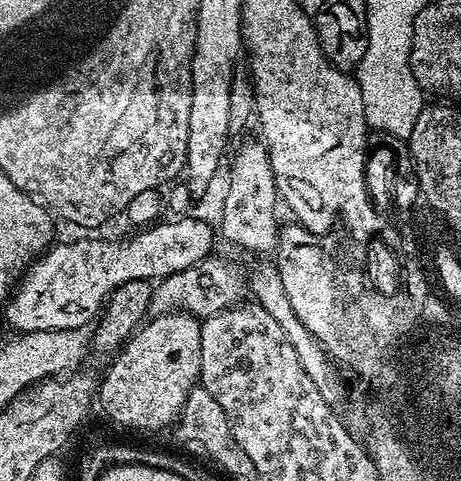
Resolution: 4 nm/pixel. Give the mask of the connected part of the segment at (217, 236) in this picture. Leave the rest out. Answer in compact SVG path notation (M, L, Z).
M286 211L279 212L273 217L274 235L273 242L269 248L257 248L254 245L246 244L244 241L238 241L238 238L230 237L223 226L219 226L212 235L210 245L207 246L206 253L198 257L198 262L194 267L202 269L206 263L218 263L226 271L234 275L234 299L224 303L222 307L214 309L211 316L225 316L228 313L237 312L239 309L259 309L259 312L266 313L267 317L275 319L276 315L284 317L284 311L293 311L294 319L298 319L294 303L288 301L288 291L282 275L281 255L296 255L300 251L300 245L290 241L292 229L296 227L294 214Z

